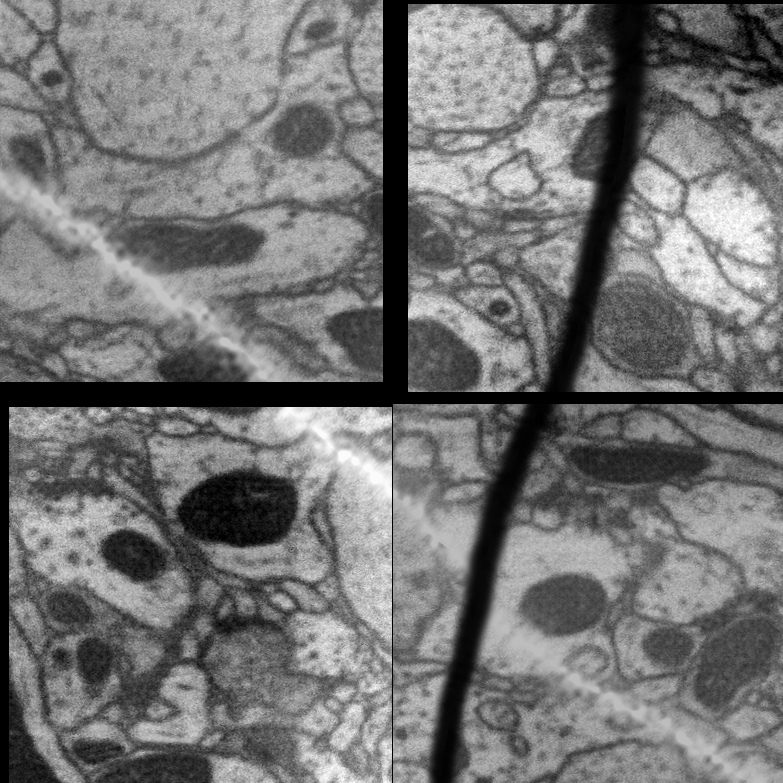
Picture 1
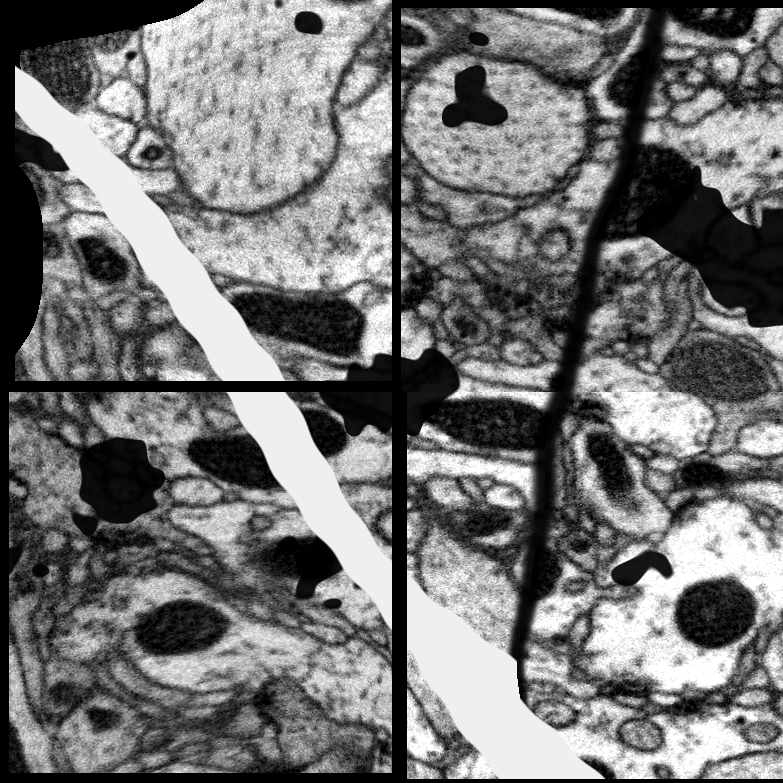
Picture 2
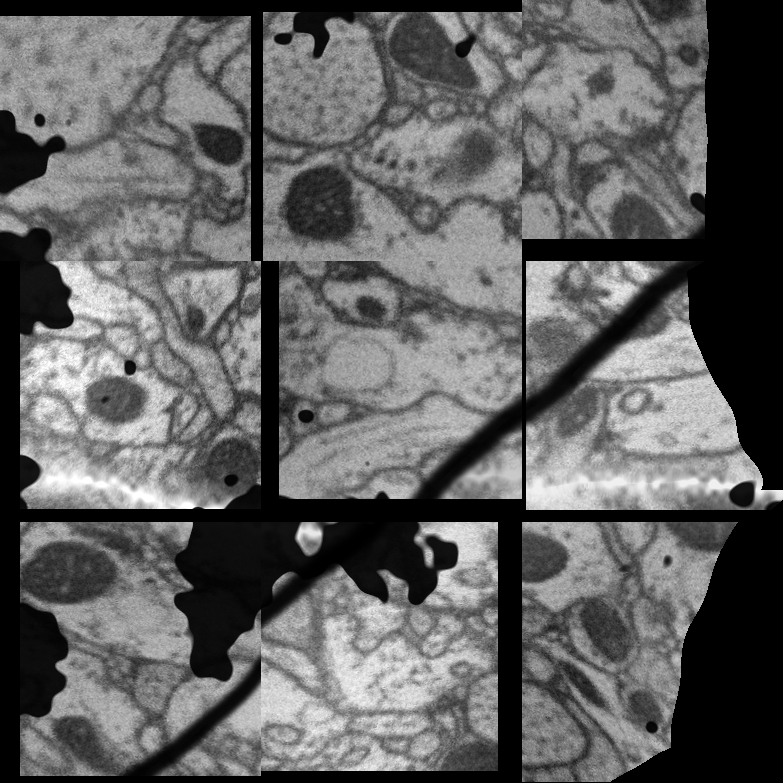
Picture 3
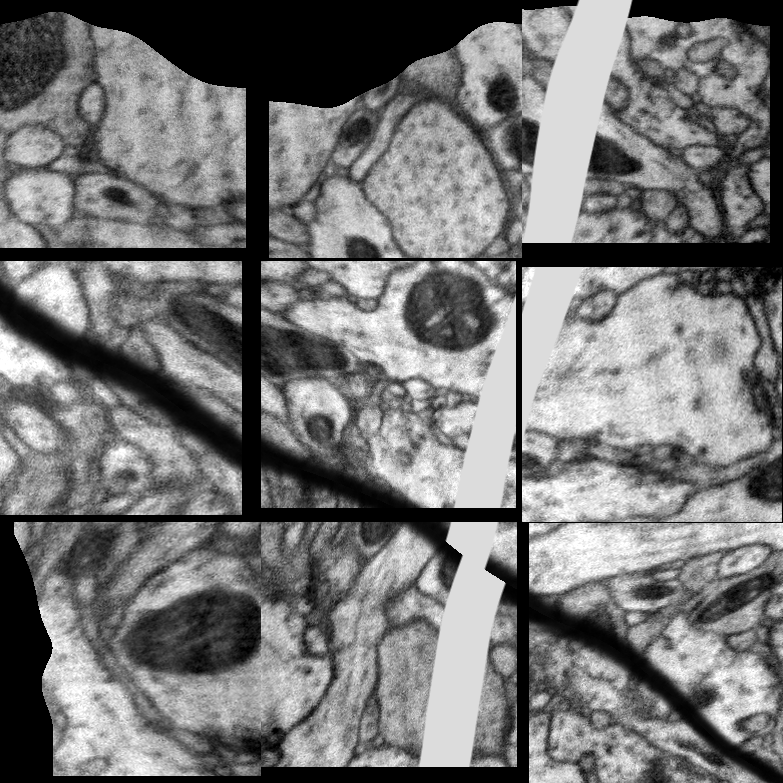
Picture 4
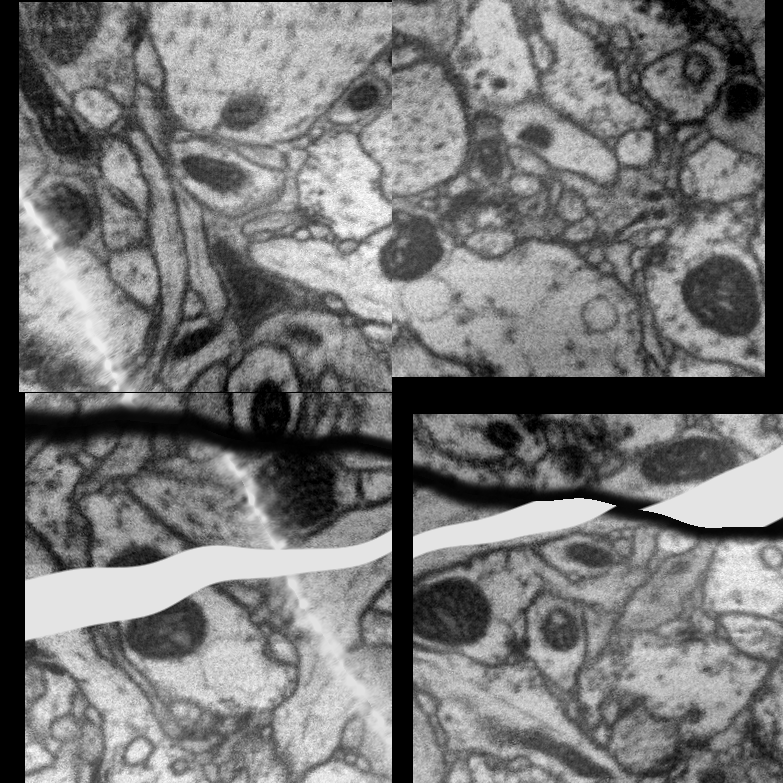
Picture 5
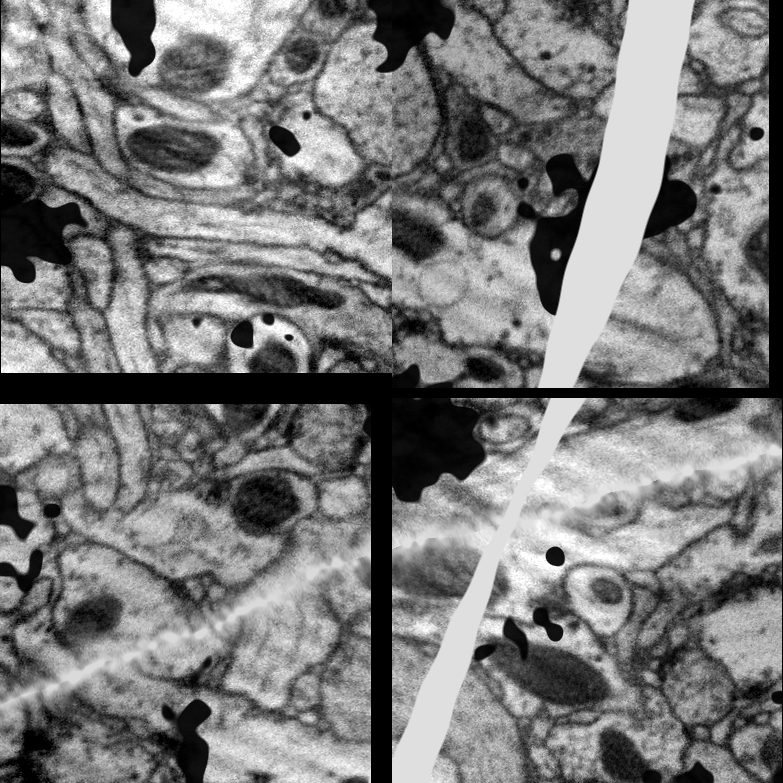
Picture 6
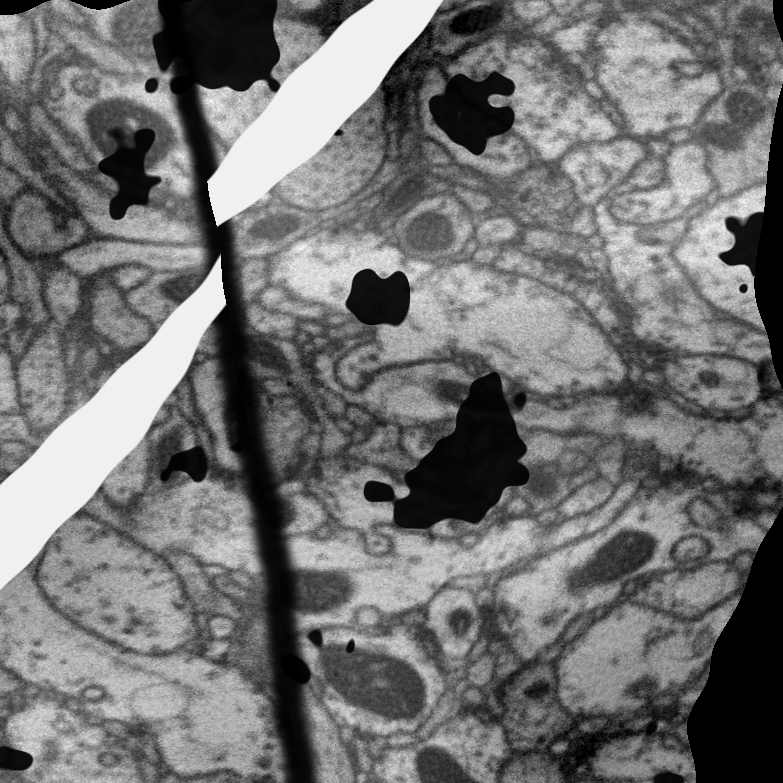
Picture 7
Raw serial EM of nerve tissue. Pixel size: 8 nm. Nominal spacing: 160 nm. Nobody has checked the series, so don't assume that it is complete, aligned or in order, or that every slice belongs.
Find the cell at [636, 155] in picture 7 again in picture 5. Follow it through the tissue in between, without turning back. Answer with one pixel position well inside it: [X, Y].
[637, 149]

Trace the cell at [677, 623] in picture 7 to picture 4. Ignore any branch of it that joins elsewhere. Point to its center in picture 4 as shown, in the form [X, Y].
[686, 682]

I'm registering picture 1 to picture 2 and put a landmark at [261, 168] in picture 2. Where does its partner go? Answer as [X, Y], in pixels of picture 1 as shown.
[189, 109]

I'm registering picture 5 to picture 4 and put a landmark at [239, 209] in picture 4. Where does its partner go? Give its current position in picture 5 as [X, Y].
[266, 162]

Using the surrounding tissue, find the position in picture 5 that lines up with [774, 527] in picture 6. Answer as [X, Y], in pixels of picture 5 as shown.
[721, 583]

